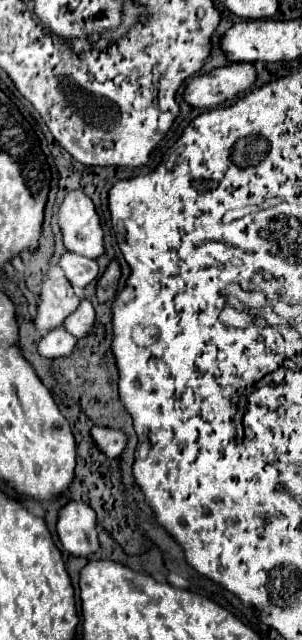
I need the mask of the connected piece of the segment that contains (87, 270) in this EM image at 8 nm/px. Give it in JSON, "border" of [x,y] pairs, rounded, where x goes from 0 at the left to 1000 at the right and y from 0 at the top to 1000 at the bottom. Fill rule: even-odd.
{"border":[[[238,394],[205,397],[192,416],[212,422],[225,441],[245,450],[278,450],[325,431],[325,413],[305,403],[278,403],[265,397],[238,397]]]}

